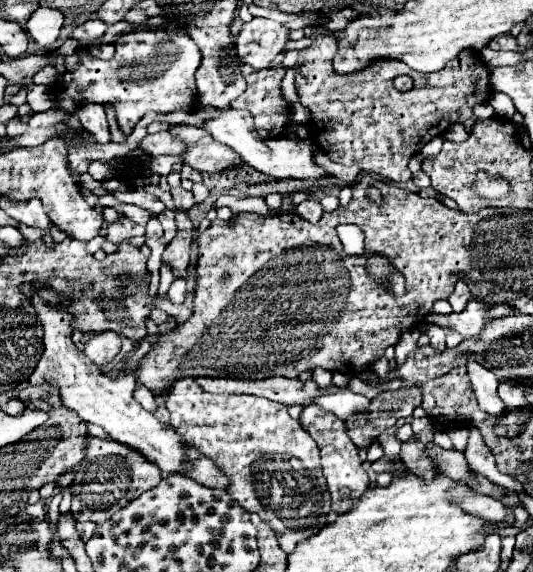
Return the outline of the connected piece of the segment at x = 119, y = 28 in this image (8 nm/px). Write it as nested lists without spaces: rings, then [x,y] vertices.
[[[125,20],[117,22],[109,26],[108,28],[109,29],[107,30],[107,32],[98,40],[110,43],[116,38],[116,36],[133,30],[132,23],[129,23]]]

